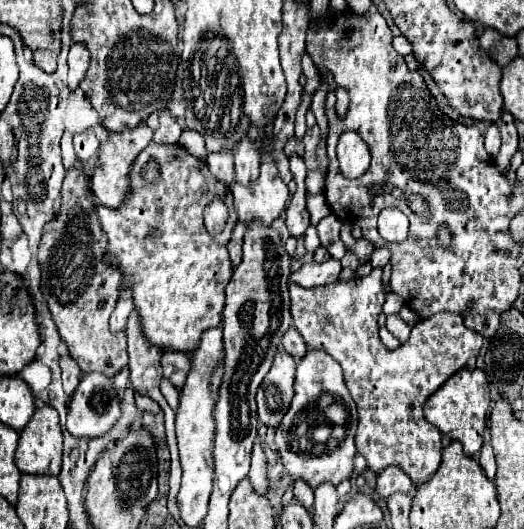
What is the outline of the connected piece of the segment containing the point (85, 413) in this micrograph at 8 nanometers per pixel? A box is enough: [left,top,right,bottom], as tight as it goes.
[67,373,121,439]

